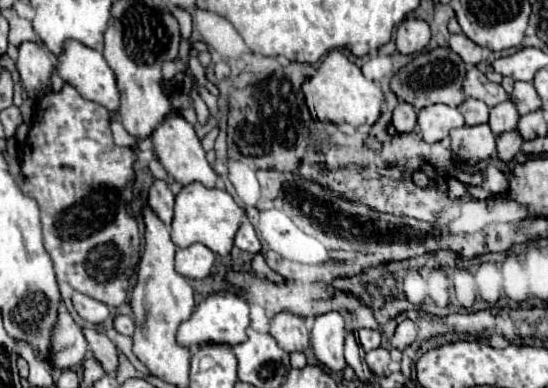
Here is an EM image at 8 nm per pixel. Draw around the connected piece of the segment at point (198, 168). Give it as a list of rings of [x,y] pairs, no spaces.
[[[170,114],[166,120],[162,120],[158,124],[158,128],[154,130],[152,134],[152,142],[154,142],[154,148],[156,148],[156,154],[158,154],[158,160],[160,164],[166,168],[166,172],[180,184],[192,184],[192,182],[202,182],[204,186],[208,188],[214,188],[216,184],[216,178],[218,174],[214,172],[214,168],[208,164],[206,160],[206,152],[194,132],[194,128],[184,120],[180,118],[178,114]]]

